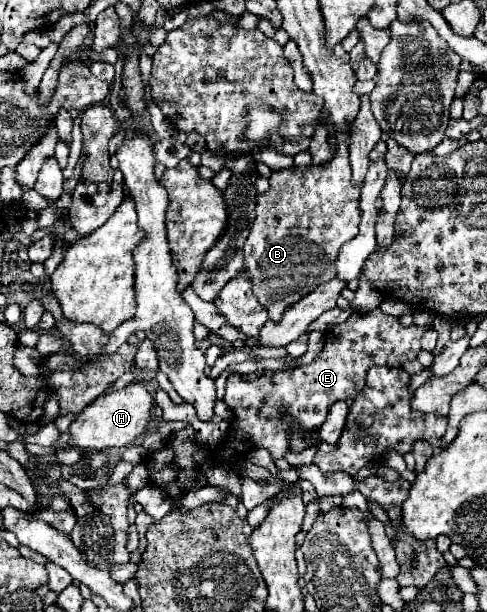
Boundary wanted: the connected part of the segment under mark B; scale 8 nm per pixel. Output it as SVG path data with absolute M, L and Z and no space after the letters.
M336 127L336 155L324 167L290 167L272 171L270 189L258 195L256 219L242 249L244 271L252 283L252 293L258 303L268 311L270 321L280 323L284 311L298 303L304 295L312 293L318 285L336 277L336 257L340 247L358 235L360 223L360 193L352 183L352 169L348 161L348 131Z

